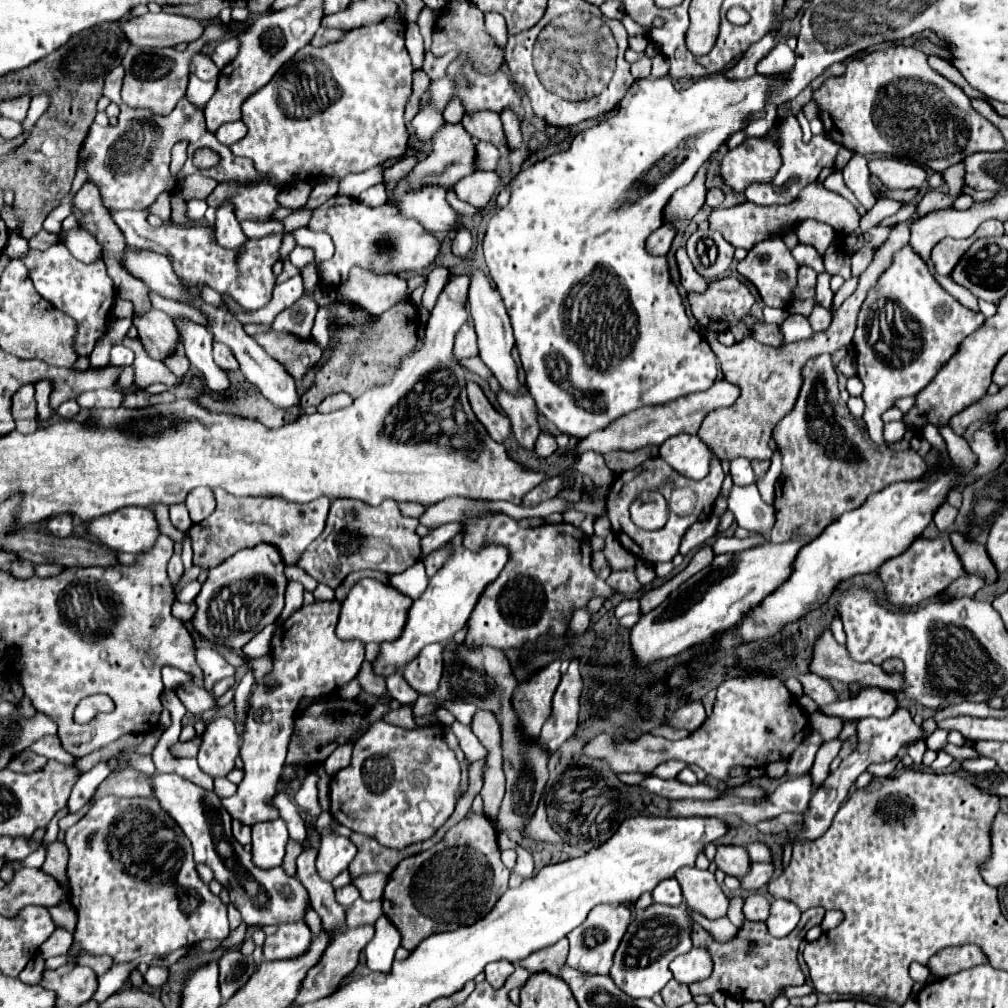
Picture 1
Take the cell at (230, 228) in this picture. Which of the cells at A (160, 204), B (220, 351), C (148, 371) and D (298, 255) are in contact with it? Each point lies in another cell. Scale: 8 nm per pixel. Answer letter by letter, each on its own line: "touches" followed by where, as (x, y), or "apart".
A: apart
B: apart
C: apart
D: apart

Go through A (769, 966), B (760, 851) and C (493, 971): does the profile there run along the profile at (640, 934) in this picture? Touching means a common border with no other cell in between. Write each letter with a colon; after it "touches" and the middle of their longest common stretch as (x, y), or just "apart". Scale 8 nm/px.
A: touches (691, 934)
B: apart
C: apart

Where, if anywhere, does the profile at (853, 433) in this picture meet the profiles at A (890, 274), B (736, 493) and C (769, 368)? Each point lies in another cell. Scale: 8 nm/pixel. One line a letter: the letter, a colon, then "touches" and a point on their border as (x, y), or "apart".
A: touches (870, 436)
B: touches (774, 521)
C: touches (798, 392)

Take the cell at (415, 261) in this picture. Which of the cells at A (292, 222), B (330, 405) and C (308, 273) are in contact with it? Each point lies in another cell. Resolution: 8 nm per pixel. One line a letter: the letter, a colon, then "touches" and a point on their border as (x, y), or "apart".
A: touches (310, 218)
B: apart
C: touches (318, 275)

